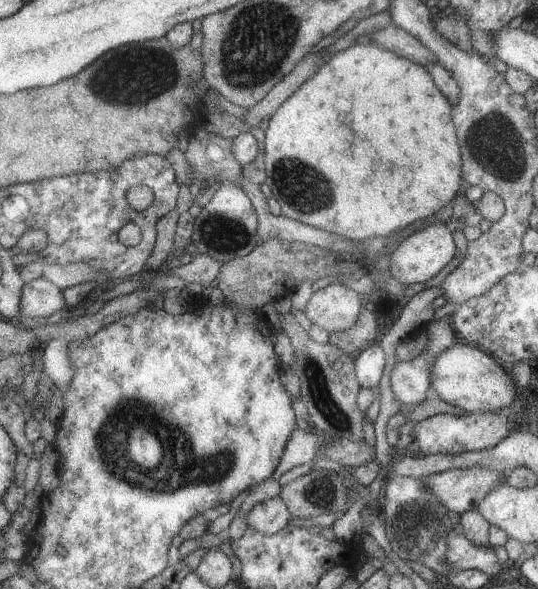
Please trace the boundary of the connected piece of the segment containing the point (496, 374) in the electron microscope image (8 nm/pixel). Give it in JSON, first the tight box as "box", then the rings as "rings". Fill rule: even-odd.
{"box":[430,343,517,413],"rings":[[[455,343],[435,359],[430,376],[430,389],[435,397],[457,406],[465,413],[503,412],[517,395],[517,388],[507,372],[489,353],[475,345]]]}

